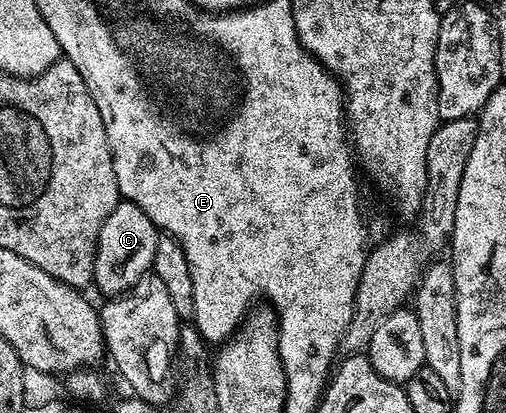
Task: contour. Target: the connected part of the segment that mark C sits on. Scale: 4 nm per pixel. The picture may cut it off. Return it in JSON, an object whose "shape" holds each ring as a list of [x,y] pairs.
{"shape":[[[124,199],[118,200],[117,206],[107,215],[99,231],[97,247],[93,255],[92,284],[102,293],[102,298],[116,299],[128,294],[153,268],[155,247],[159,230],[145,212],[135,203]]]}

